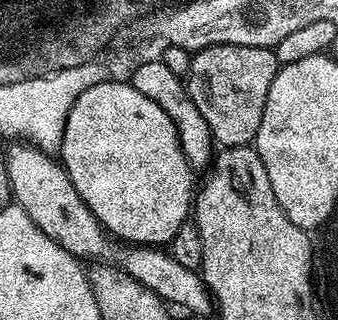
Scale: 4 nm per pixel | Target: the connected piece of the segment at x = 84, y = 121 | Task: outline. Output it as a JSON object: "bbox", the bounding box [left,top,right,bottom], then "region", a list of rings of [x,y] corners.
{"bbox":[61,78,193,246],"region":[[[114,78],[102,80],[89,86],[89,90],[73,102],[63,131],[62,152],[61,163],[77,194],[81,194],[85,206],[89,206],[112,237],[131,246],[167,246],[173,234],[188,223],[193,212],[193,169],[181,148],[175,123],[153,98],[145,98],[130,82],[122,84]]]}

